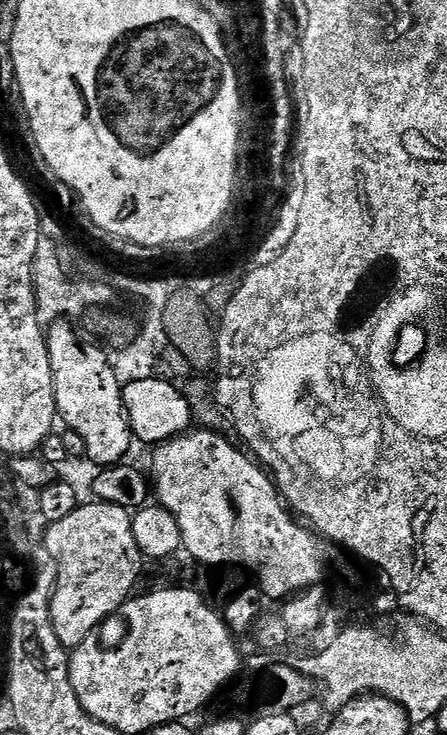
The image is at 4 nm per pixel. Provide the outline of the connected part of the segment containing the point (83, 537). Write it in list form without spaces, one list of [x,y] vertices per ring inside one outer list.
[[[81,503],[80,507],[74,510],[74,514],[66,514],[62,522],[48,524],[42,537],[42,544],[48,547],[47,555],[55,560],[57,566],[56,589],[51,600],[53,628],[68,650],[89,639],[95,633],[92,631],[107,616],[112,616],[115,612],[117,615],[123,609],[137,591],[135,588],[140,580],[140,567],[146,564],[146,557],[140,551],[135,538],[133,513],[118,505],[91,503]]]

